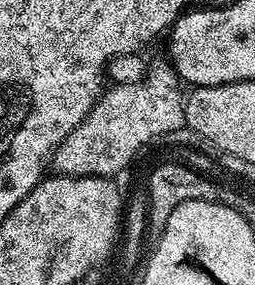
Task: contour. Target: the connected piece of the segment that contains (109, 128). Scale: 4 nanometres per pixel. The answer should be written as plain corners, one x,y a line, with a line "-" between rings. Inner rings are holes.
168,62
150,63
145,78
137,81
136,87
116,91
106,87
87,118
54,150
52,171
59,176
116,177
116,172
123,171
136,158
137,151
156,136
169,136
185,128
186,93
181,88
183,81

